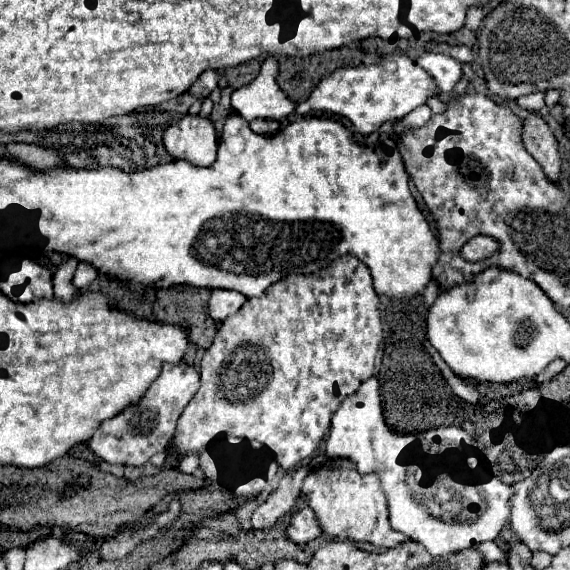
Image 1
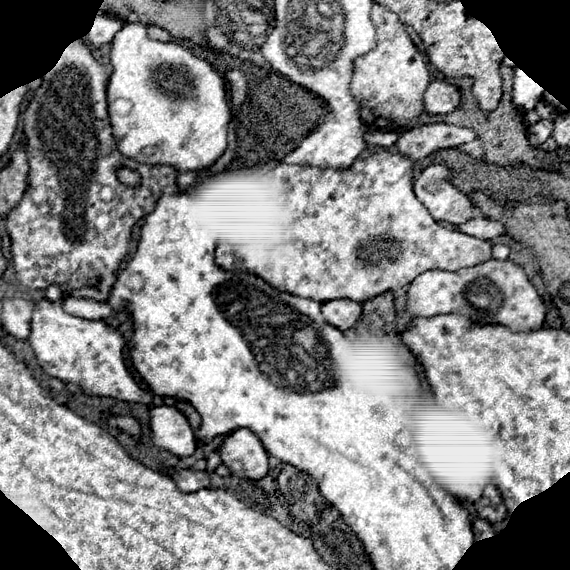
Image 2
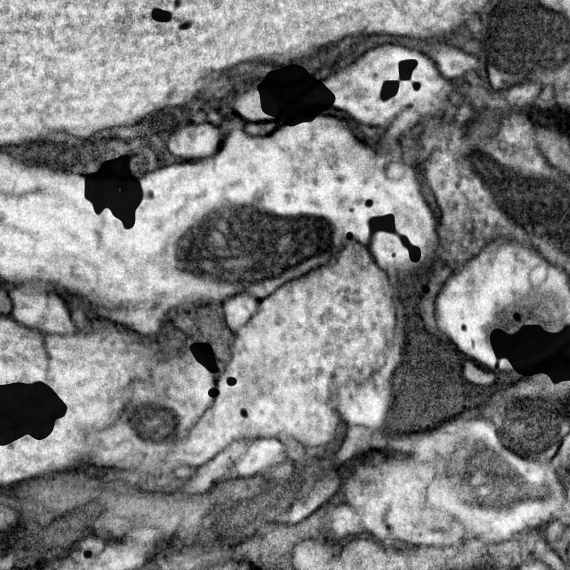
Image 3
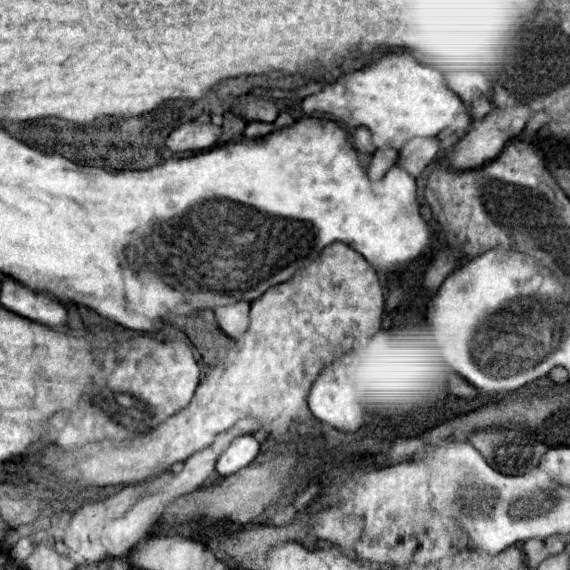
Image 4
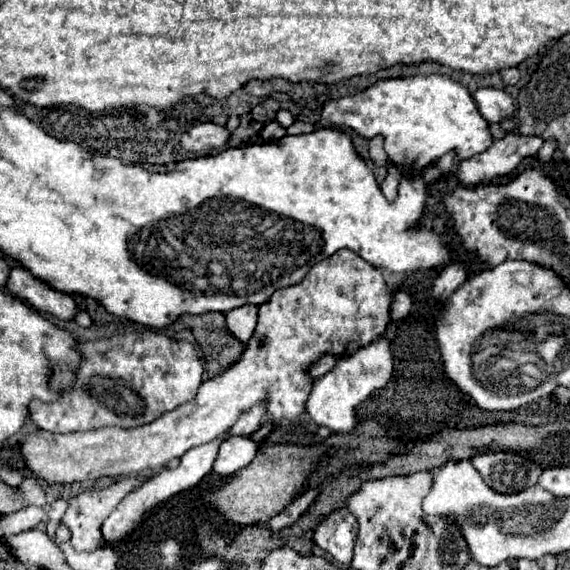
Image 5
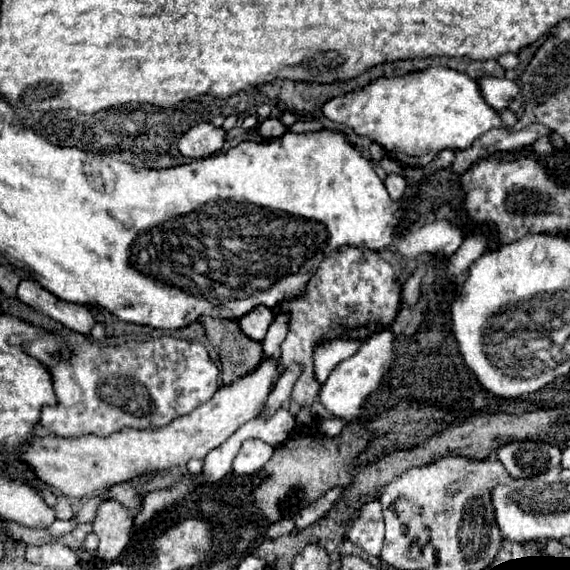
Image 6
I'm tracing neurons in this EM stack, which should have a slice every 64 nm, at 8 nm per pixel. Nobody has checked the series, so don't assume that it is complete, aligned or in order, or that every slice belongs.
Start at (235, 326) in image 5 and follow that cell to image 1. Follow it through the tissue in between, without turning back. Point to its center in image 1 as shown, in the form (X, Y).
(223, 303)

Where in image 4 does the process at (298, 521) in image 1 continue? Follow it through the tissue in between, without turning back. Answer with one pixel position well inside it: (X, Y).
(331, 526)

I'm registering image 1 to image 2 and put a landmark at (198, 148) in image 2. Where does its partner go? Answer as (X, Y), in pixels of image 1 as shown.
(444, 318)

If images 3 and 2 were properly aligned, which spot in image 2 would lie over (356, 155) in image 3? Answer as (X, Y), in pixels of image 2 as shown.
(148, 322)

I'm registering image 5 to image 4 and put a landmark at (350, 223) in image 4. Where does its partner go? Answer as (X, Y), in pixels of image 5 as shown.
(362, 231)

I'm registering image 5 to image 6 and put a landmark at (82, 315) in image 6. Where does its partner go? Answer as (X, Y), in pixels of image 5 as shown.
(71, 306)

